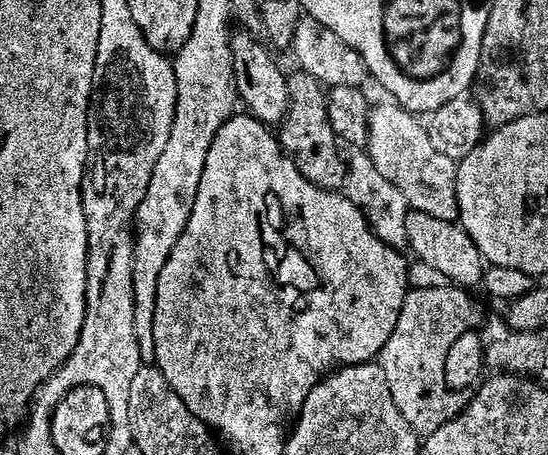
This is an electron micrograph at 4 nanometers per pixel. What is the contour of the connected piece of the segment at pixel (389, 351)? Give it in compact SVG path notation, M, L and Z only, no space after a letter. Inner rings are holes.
M456 284L412 287L405 293L396 326L377 357L387 376L396 407L419 436L435 432L444 416L454 418L473 399L473 390L451 389L445 382L447 351L481 318L481 308L472 294Z

